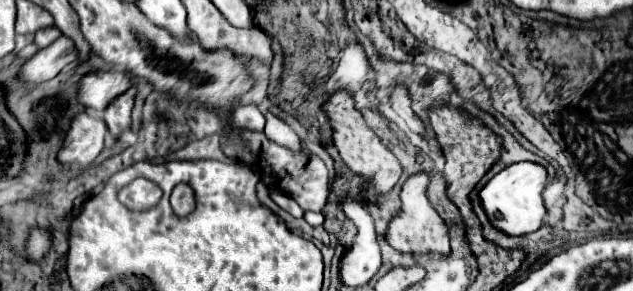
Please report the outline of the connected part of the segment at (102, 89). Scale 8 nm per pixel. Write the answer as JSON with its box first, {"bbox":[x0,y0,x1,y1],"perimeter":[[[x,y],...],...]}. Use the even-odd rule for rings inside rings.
{"bbox":[80,71,132,113],"perimeter":[[[122,71],[88,73],[80,85],[80,101],[100,113],[122,93],[132,87],[132,81]]]}

